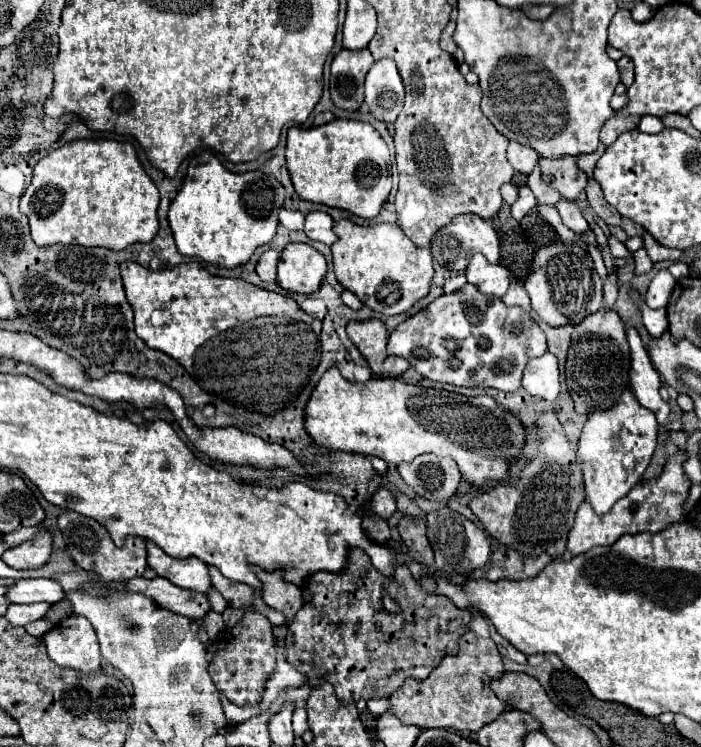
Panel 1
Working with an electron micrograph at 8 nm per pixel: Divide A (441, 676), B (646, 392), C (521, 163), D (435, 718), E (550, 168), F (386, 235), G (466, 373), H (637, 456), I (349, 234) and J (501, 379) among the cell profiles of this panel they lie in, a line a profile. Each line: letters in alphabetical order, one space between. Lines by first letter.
A D
B
C
E
F I
G J
H

